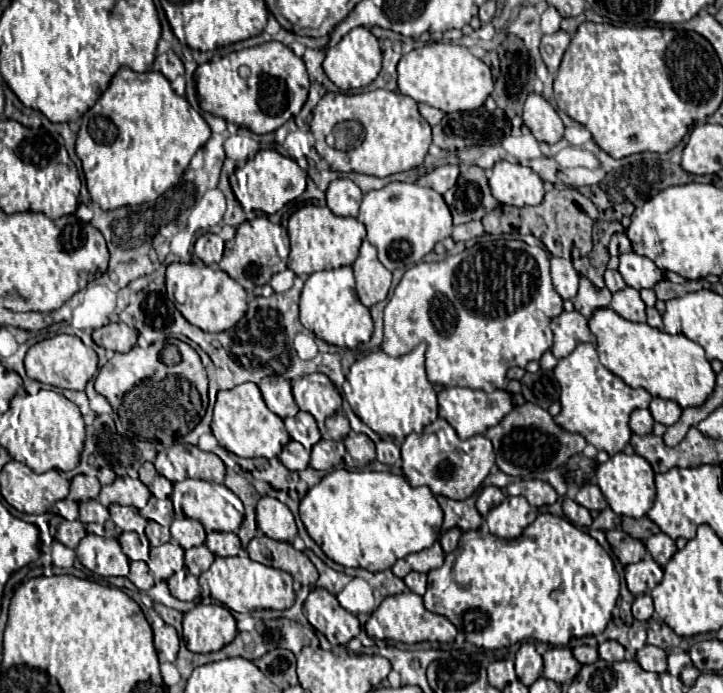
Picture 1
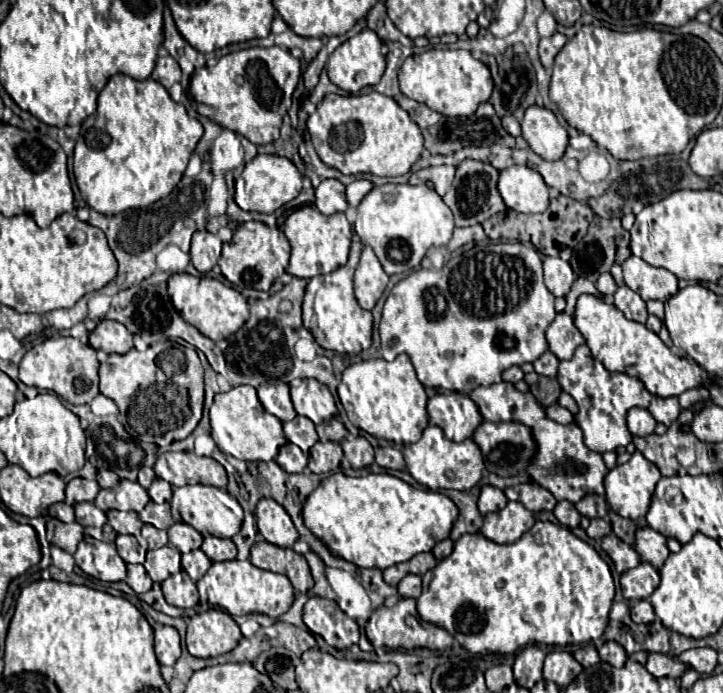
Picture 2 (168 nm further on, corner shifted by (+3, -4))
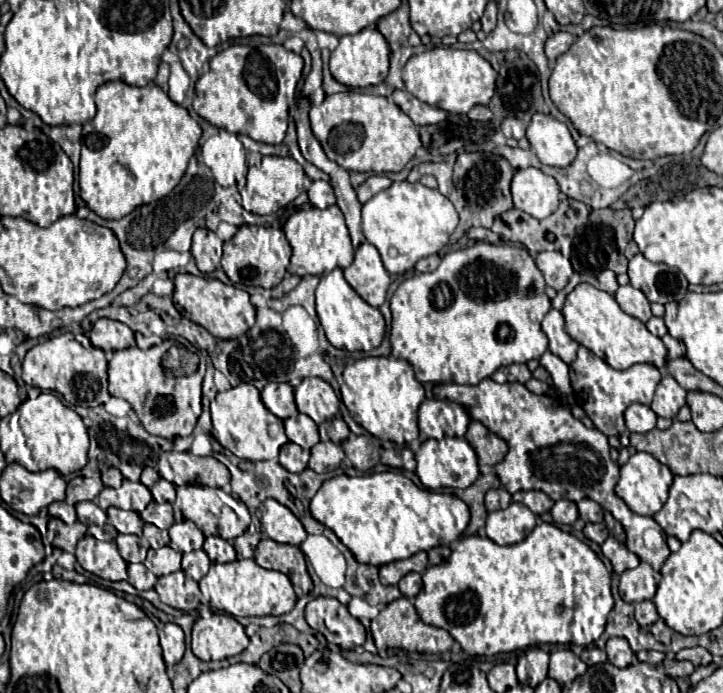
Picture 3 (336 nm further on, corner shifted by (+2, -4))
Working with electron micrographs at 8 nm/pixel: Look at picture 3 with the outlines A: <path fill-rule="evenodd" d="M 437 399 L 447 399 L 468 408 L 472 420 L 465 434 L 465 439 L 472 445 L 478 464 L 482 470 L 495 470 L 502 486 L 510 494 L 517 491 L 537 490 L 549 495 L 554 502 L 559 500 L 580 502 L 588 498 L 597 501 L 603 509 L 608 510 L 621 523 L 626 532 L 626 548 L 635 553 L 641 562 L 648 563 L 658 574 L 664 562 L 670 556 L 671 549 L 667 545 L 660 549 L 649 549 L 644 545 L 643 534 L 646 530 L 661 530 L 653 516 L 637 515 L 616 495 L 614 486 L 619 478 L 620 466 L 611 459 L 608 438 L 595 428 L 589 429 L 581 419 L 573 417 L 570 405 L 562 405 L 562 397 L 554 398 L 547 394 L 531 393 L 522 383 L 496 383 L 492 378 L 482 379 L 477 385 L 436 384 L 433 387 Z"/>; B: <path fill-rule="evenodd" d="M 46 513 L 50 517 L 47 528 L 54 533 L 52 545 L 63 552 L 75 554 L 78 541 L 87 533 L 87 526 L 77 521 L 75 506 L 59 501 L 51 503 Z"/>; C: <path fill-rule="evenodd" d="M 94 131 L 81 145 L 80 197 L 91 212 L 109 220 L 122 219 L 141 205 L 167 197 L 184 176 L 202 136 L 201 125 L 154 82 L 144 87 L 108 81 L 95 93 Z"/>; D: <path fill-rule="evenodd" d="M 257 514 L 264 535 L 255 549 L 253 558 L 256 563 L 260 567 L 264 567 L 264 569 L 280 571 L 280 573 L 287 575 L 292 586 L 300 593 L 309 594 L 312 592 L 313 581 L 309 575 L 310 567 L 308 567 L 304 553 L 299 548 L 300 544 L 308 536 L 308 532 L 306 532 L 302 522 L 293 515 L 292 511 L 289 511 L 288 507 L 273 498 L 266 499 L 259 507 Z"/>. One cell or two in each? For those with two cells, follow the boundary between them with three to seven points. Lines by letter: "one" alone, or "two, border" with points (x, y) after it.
A: two, border (472, 420), (479, 420), (501, 436), (508, 444), (507, 455), (502, 462), (493, 468)
B: two, border (50, 517), (57, 517), (66, 523), (76, 521)
C: one
D: two, border (264, 535), (277, 542), (298, 546)

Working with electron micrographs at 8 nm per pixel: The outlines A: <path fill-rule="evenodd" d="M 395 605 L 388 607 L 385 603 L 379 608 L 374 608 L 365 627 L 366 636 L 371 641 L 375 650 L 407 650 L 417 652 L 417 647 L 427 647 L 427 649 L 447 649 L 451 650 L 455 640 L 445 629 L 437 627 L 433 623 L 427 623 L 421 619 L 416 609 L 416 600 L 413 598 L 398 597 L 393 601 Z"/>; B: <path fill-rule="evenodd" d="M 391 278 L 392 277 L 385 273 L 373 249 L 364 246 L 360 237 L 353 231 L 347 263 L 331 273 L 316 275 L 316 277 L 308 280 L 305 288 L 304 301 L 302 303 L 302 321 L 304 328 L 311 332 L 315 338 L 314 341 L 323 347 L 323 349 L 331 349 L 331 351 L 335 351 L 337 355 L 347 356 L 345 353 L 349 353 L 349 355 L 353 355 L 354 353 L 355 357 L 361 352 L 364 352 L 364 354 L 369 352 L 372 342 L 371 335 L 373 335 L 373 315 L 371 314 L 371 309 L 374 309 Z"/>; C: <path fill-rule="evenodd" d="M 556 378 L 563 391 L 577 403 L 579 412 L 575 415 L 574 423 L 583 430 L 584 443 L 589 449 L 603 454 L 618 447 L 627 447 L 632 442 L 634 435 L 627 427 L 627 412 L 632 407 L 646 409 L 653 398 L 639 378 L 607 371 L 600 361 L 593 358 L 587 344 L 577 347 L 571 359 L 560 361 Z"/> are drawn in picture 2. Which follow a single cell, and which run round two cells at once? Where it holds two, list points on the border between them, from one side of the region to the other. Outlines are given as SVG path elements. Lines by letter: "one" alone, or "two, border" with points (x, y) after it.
A: one
B: two, border (364, 246), (352, 276), (353, 293), (358, 303), (370, 311)
C: one

